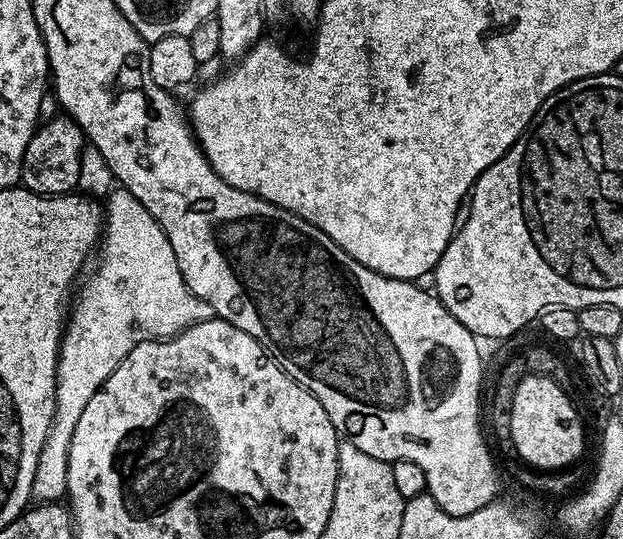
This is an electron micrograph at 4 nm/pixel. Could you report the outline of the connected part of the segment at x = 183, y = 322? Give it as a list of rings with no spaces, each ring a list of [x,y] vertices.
[[[113,189],[103,203],[99,254],[96,271],[79,283],[80,299],[77,300],[76,307],[75,302],[71,307],[62,330],[56,369],[56,411],[50,432],[42,444],[42,452],[38,456],[38,466],[34,468],[32,498],[40,504],[60,502],[67,495],[66,467],[70,462],[70,439],[74,436],[74,427],[86,404],[90,404],[90,396],[94,396],[94,392],[102,388],[110,372],[114,372],[114,368],[118,368],[118,364],[122,364],[122,360],[126,360],[126,356],[130,356],[130,352],[134,352],[138,344],[173,338],[188,326],[202,324],[202,320],[216,317],[214,308],[210,308],[206,300],[198,300],[194,292],[186,288],[186,280],[182,280],[178,260],[174,257],[174,248],[170,248],[170,240],[166,240],[166,232],[162,232],[158,220],[154,220],[154,216],[150,216],[150,212],[146,212],[146,208],[142,208],[142,204],[138,204],[138,200],[134,200],[134,196],[130,196],[126,189]]]

